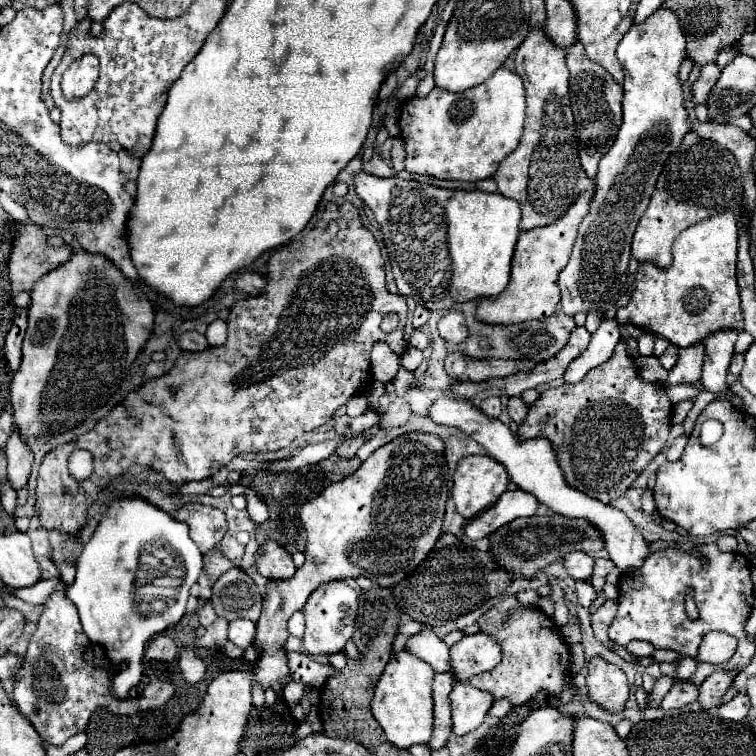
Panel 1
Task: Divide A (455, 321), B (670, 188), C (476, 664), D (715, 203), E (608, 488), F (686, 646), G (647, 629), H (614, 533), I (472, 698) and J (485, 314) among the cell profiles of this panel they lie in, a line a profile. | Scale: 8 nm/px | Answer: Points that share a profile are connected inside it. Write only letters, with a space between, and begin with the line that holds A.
A
B D
C
E
F G
H
I
J

